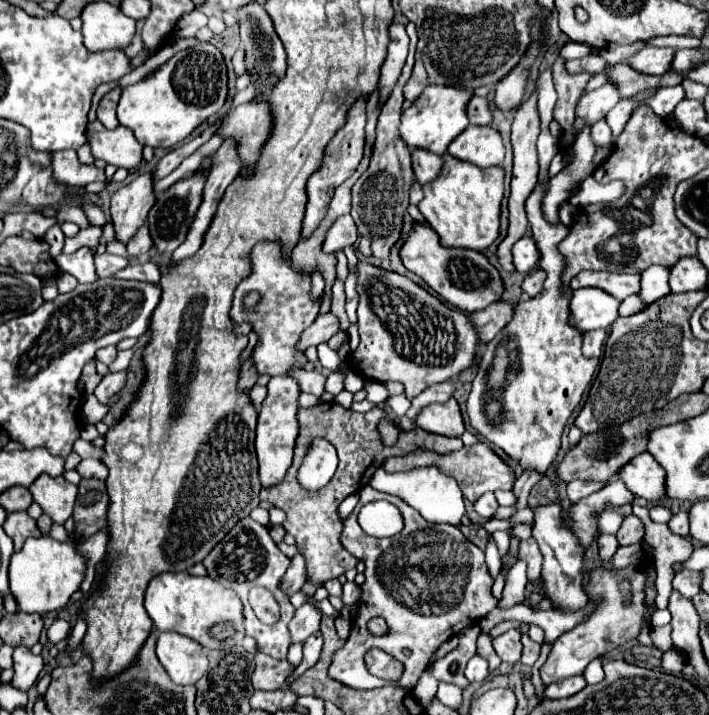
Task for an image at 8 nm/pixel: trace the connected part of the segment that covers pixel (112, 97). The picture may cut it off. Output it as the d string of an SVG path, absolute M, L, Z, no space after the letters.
M112 89L108 91L102 99L100 99L100 107L98 107L98 121L106 127L106 129L114 129L118 127L118 119L116 119L116 105L120 99L122 89Z

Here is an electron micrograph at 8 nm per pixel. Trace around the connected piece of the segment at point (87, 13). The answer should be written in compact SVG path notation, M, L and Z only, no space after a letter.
M96 1L92 5L86 5L82 11L82 37L84 45L88 51L108 51L108 49L120 49L126 47L136 31L136 21L126 17L118 7L106 3L106 1Z

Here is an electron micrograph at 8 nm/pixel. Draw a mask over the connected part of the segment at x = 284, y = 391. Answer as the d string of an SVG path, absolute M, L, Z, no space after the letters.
M272 377L268 383L268 397L262 403L262 409L258 415L258 427L256 427L258 471L260 471L260 483L264 489L276 487L290 469L294 441L298 437L298 421L296 421L298 393L300 393L300 387L290 377Z

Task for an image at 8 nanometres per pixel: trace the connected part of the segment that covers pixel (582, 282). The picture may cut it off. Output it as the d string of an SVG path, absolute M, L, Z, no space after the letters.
M580 271L570 281L570 287L572 289L580 289L580 287L604 289L608 295L622 301L640 289L640 275L614 273L614 271Z

